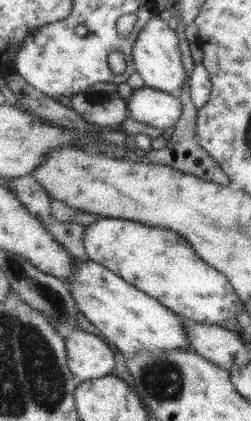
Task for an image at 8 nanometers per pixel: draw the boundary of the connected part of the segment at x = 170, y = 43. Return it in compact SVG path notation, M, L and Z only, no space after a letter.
M158 17L150 18L150 21L146 23L144 29L140 32L134 44L134 64L136 65L136 72L144 81L144 85L158 91L175 95L181 85L189 81L189 73L182 70L178 40L174 37L174 33L166 27L166 23L160 21Z

